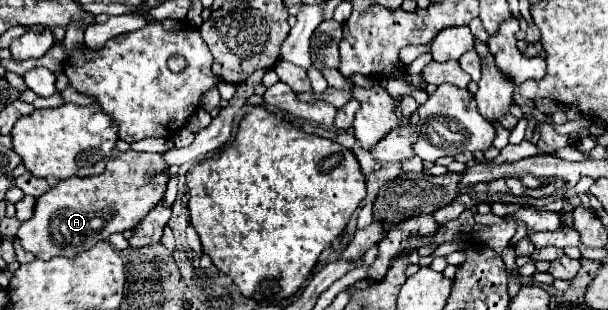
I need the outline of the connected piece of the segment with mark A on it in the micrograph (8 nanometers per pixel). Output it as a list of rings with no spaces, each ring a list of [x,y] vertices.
[[[114,149],[102,175],[68,177],[40,195],[32,217],[20,225],[16,237],[26,251],[42,261],[56,255],[74,257],[80,251],[88,251],[98,241],[108,239],[112,233],[134,229],[162,199],[168,179],[170,173],[164,153],[136,153],[132,149],[122,153]]]

